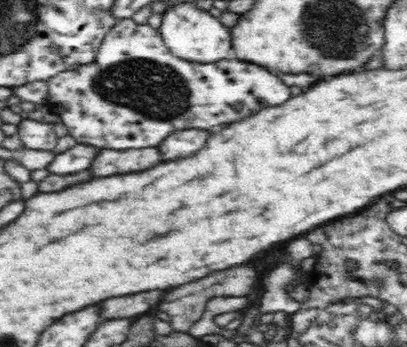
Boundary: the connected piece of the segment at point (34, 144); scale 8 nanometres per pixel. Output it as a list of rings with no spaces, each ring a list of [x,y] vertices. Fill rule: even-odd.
[[[22,118],[16,125],[18,137],[26,147],[33,150],[53,150],[58,138],[54,124]]]

